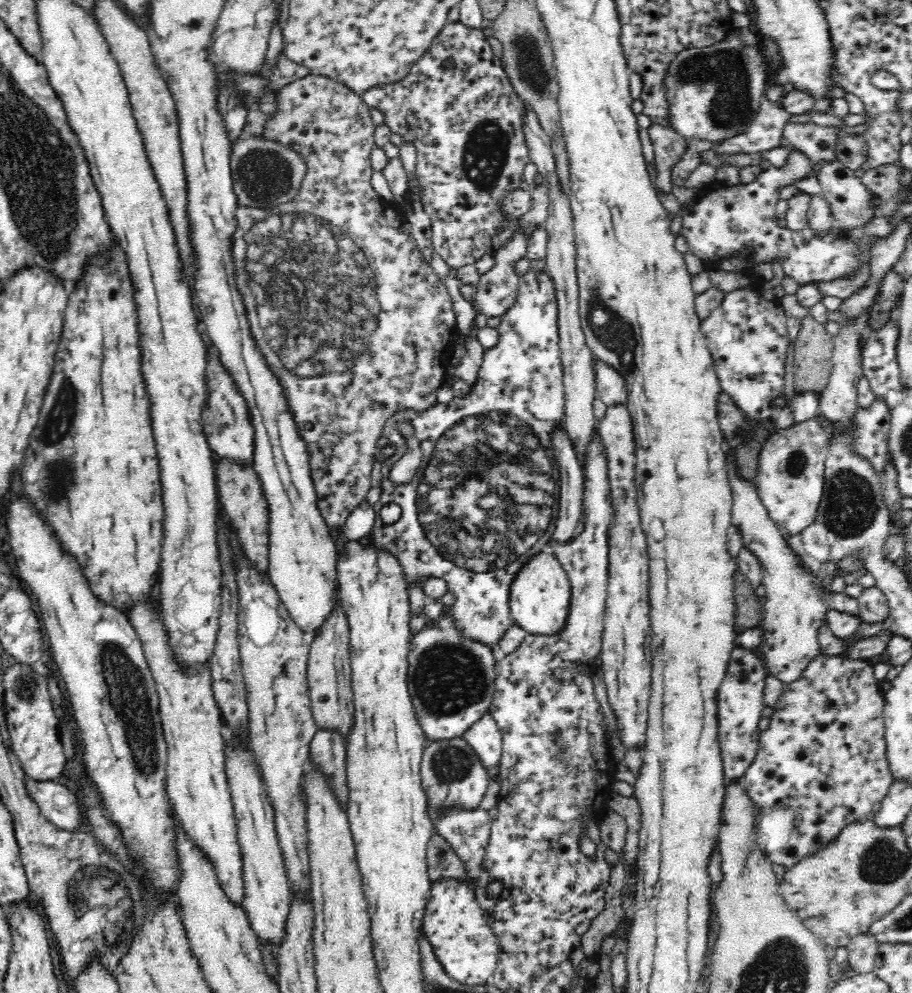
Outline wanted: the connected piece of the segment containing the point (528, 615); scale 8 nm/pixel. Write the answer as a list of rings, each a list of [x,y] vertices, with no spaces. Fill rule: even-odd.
[[[549,550],[533,554],[516,571],[509,588],[509,614],[527,633],[553,635],[566,620],[569,611],[571,582],[561,562]]]

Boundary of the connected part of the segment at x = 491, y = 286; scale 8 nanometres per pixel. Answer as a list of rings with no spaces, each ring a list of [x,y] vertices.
[[[518,234],[506,247],[498,250],[494,266],[481,274],[477,282],[474,312],[484,318],[506,314],[516,305],[520,276],[516,264],[527,257],[527,241]]]

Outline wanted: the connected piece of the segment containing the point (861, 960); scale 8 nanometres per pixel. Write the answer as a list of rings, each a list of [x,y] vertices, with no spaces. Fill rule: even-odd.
[[[866,933],[854,937],[847,946],[849,965],[857,974],[873,972],[879,950],[879,941],[874,934]]]

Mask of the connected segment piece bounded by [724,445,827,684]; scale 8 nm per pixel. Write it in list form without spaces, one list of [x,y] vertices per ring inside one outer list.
[[[724,447],[728,460],[727,475],[733,494],[731,524],[742,535],[742,546],[747,548],[761,564],[765,588],[763,617],[759,628],[762,642],[756,650],[768,674],[785,684],[802,678],[803,670],[810,662],[821,657],[818,632],[824,625],[827,608],[822,603],[820,580],[804,562],[803,556],[787,541],[788,536],[769,517],[753,481],[742,477],[738,470],[736,448]]]

